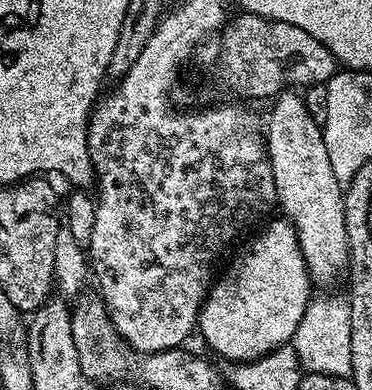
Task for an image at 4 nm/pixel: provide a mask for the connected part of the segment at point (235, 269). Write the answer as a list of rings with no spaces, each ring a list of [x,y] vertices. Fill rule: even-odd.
[[[272,218],[272,223],[264,231],[257,232],[244,245],[243,252],[228,265],[227,272],[214,280],[203,301],[203,308],[199,310],[198,334],[203,334],[204,341],[217,354],[235,363],[250,363],[262,355],[270,355],[279,347],[288,346],[294,340],[297,325],[301,325],[301,317],[305,317],[305,309],[313,298],[311,275],[307,272],[295,227],[286,218],[278,218]]]

